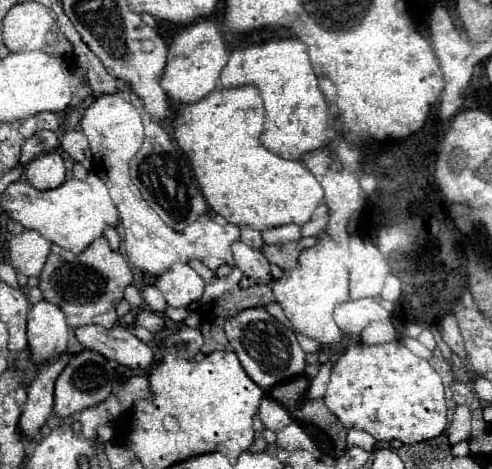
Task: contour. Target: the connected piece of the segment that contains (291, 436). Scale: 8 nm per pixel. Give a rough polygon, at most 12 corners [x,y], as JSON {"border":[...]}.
{"border":[[296,423],[280,429],[278,445],[286,449],[314,449]]}

